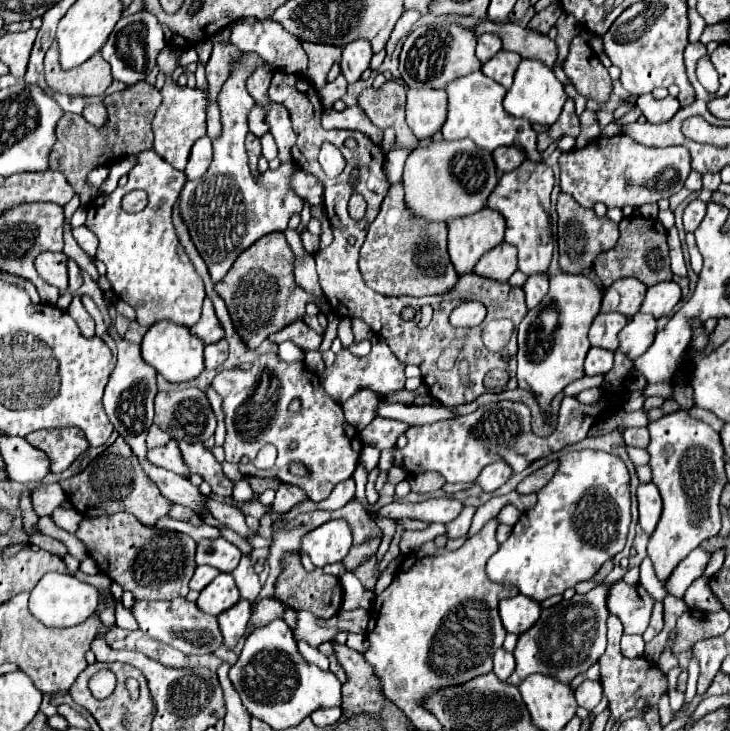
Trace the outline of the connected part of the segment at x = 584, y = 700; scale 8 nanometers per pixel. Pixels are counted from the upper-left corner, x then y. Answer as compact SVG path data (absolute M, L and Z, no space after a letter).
M585 680L579 684L579 688L575 690L575 698L579 706L592 711L599 700L601 700L601 694L603 694L603 688L599 682L593 682L593 680Z

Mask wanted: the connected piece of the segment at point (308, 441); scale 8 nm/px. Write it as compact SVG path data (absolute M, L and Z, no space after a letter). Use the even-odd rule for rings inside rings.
M267 354L257 358L251 370L241 370L241 368L221 370L213 378L211 388L223 400L221 406L223 406L225 428L227 428L227 436L223 444L225 460L237 464L241 474L257 476L257 478L277 478L281 482L295 484L303 488L309 500L313 502L325 500L339 482L353 476L361 454L361 438L351 426L347 436L341 406L321 388L317 376L313 386L313 374L305 368L303 362L287 364L277 354ZM293 398L301 398L301 410L297 414L291 414L287 410ZM291 442L297 442L297 448L291 448ZM265 444L275 444L279 456L273 468L259 470L253 466L253 460ZM243 454L247 454L251 462L241 462ZM291 460L303 462L311 470L311 476L309 478L293 476L287 470L287 464Z

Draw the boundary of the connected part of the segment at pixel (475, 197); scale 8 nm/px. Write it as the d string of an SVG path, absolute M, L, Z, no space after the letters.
M457 140L457 142L433 142L431 146L415 148L403 170L403 188L405 188L405 206L413 218L421 218L425 222L449 222L453 218L469 216L485 208L489 194L497 186L497 172L491 158L491 152L477 148L471 140Z

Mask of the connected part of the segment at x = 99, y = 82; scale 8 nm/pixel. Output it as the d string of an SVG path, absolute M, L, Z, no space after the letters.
M53 42L45 54L43 66L45 66L47 86L53 92L61 92L67 96L93 98L93 96L103 94L105 88L113 82L111 72L109 72L109 64L105 64L105 60L101 58L99 52L95 56L91 56L87 62L83 62L81 66L69 70L69 72L63 72L59 68L57 44Z

